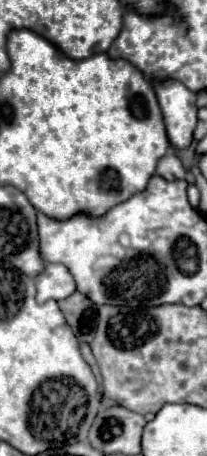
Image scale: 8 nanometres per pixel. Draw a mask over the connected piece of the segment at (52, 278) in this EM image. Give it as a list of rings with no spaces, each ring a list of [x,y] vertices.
[[[46,263],[46,269],[42,269],[42,273],[34,277],[34,281],[36,281],[36,297],[40,303],[48,299],[54,301],[66,299],[76,291],[70,271],[64,265],[56,265],[56,263]]]

